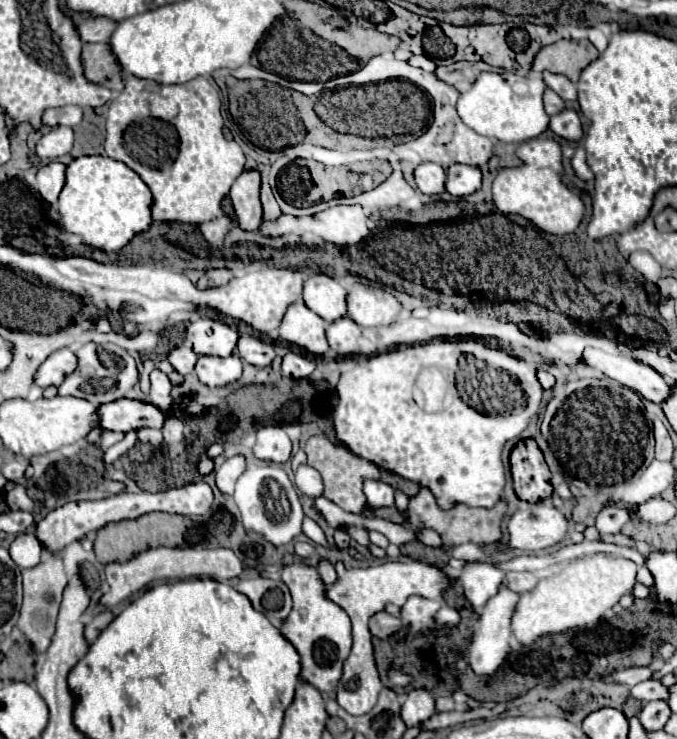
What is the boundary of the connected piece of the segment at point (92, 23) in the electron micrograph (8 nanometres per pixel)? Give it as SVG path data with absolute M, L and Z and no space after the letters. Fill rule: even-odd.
M85 18L77 24L81 42L107 42L115 30L115 22L109 18Z

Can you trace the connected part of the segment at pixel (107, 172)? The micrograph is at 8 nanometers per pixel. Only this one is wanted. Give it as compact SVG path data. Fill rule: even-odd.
M81 156L67 166L67 180L59 196L63 230L77 234L85 244L103 250L121 250L135 234L151 226L151 190L123 162L107 156Z

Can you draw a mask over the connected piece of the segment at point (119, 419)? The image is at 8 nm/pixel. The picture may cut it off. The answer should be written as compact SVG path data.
M121 398L117 402L101 404L97 410L97 422L103 430L129 432L139 428L161 428L165 414L157 410L153 404L145 404L141 400Z

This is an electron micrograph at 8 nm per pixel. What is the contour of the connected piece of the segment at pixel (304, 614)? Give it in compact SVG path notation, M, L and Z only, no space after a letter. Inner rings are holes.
M295 562L283 568L281 580L287 584L293 596L293 610L281 624L279 632L295 646L297 654L301 656L301 682L309 682L313 688L329 694L333 692L333 688L337 688L343 660L351 650L349 616L341 606L325 598L325 586L315 568L305 566L303 562Z

